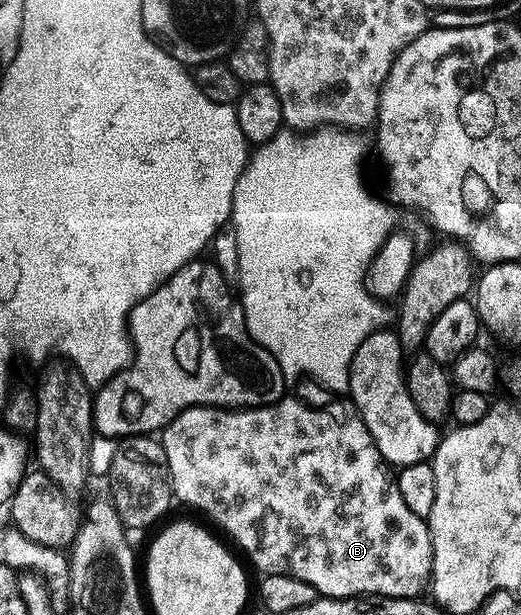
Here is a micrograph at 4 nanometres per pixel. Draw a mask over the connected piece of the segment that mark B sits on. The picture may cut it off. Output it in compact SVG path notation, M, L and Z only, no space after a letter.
M283 398L276 404L266 404L262 408L243 408L231 410L213 406L186 408L175 420L161 429L160 439L164 446L164 454L168 458L170 471L170 487L173 495L178 496L186 504L199 508L206 516L211 516L240 547L246 551L245 559L259 568L259 573L271 576L284 574L292 578L300 578L300 582L308 582L323 596L409 596L418 598L430 587L430 571L432 570L432 538L429 523L423 517L412 514L400 498L397 479L390 476L380 450L362 421L361 416L334 417L322 408L309 408L302 400Z

